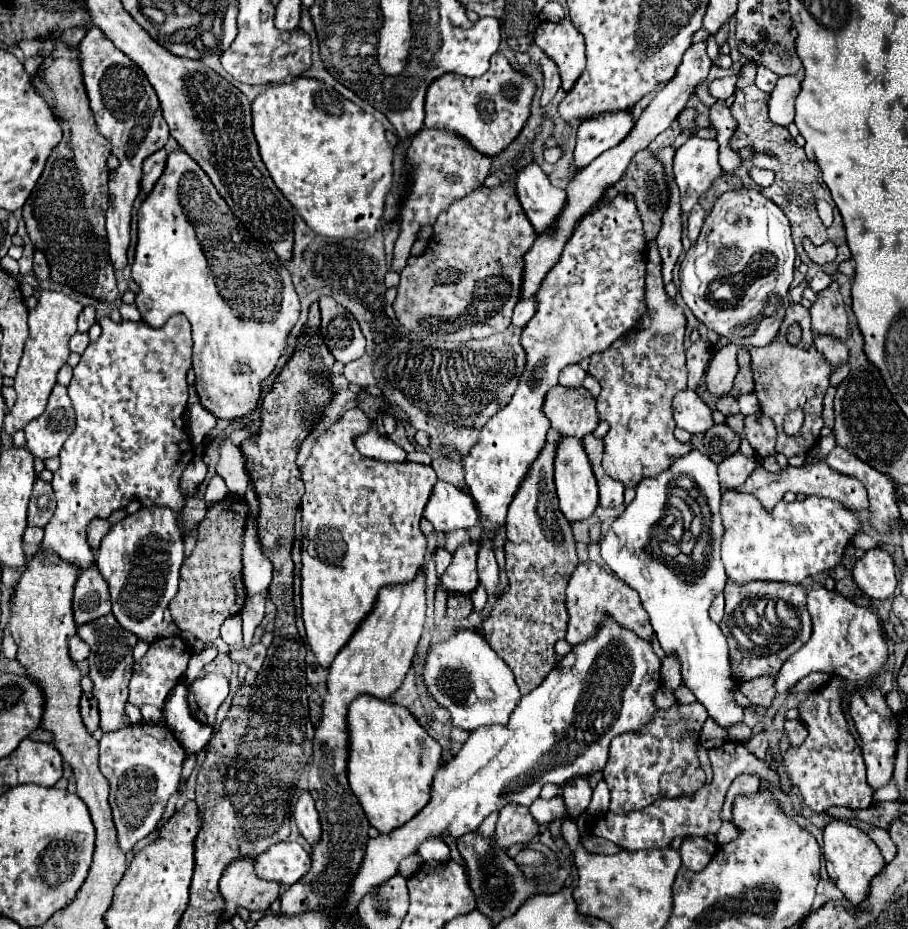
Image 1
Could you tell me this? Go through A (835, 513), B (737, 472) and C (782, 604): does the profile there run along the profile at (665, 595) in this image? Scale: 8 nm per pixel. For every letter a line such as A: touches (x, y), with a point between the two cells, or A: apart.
A: touches (724, 569)
B: touches (717, 478)
C: touches (728, 655)

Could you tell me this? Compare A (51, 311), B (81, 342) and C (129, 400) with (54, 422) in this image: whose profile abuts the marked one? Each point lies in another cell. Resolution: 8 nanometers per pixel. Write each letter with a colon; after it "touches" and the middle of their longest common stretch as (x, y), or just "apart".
A: touches (45, 407)
B: apart
C: touches (74, 417)

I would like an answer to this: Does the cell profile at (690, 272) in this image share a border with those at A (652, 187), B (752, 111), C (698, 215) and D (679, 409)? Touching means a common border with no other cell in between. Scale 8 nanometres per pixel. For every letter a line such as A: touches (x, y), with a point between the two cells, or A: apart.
A: apart
B: touches (760, 193)
C: touches (701, 229)
D: apart

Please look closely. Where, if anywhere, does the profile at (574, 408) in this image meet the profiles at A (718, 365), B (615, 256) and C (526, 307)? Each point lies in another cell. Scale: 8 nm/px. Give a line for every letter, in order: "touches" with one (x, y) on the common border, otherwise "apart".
A: apart
B: touches (543, 403)
C: apart

